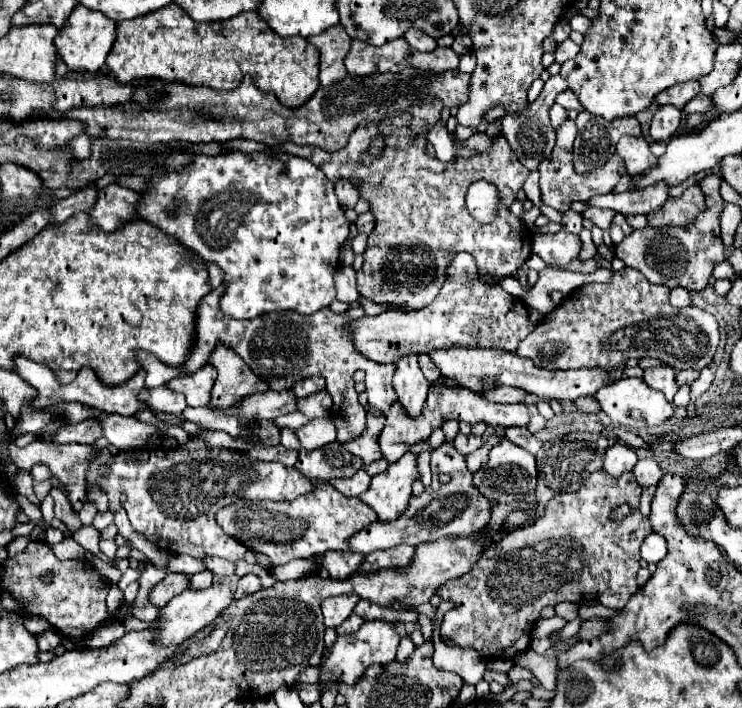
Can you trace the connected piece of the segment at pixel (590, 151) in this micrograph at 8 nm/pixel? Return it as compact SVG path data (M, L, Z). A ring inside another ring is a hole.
M581 112L575 124L579 130L573 146L573 166L577 174L601 168L615 154L615 146L621 136L641 136L641 128L635 116L607 122L591 116L589 112Z

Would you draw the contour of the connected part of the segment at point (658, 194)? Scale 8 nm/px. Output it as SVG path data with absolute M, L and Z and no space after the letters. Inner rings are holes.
M663 184L647 188L643 192L621 192L621 194L605 194L605 196L595 196L587 202L587 206L595 208L611 208L621 214L651 214L657 212L663 202L667 200L669 188Z

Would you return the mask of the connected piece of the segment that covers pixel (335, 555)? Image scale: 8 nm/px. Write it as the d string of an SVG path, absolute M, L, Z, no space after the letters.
M327 550L323 554L323 568L329 570L331 578L335 580L345 580L347 576L351 576L357 566L363 562L361 554L351 554L351 552L335 552L335 550Z

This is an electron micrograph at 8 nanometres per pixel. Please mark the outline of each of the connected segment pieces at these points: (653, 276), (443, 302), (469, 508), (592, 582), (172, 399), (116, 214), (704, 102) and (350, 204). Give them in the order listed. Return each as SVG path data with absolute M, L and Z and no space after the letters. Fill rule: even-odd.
M709 174L699 182L699 188L705 192L707 208L697 218L707 220L707 248L705 248L705 242L691 238L689 232L685 232L685 228L663 226L663 228L655 230L657 234L649 244L641 240L641 230L633 230L629 236L623 238L621 244L615 246L615 256L621 258L629 268L639 270L653 284L665 284L671 290L677 286L687 288L691 292L703 290L709 284L713 268L719 262L723 262L723 244L721 244L721 236L719 236L719 216L721 216L725 202L719 194L721 182L723 182L723 178L719 174Z
M459 252L449 262L449 268L445 270L445 284L441 286L441 292L433 300L433 304L427 304L421 310L407 310L407 312L387 310L379 316L363 316L363 318L353 322L353 342L355 342L355 348L365 358L369 358L373 362L379 362L379 364L391 364L391 362L399 360L409 350L415 352L415 354L421 354L421 352L433 350L433 348L463 346L463 348L503 348L507 352L515 352L517 344L529 332L533 332L535 326L537 324L533 324L529 320L527 306L519 298L509 296L509 292L505 292L499 286L481 282L473 256L469 256L467 252Z
M445 442L441 448L437 448L431 454L433 466L433 484L425 488L421 496L413 496L405 514L399 516L393 522L375 522L373 526L367 526L365 530L357 532L349 544L351 552L369 554L375 550L389 550L397 544L411 544L417 546L421 542L433 542L439 538L465 538L475 534L479 528L487 524L491 518L491 502L477 492L477 486L473 484L473 474L465 466L465 456L461 456L451 442ZM439 474L451 474L449 484L439 482Z
M601 470L593 472L577 492L553 498L545 514L535 524L515 530L487 546L467 574L449 580L437 590L441 600L453 604L443 618L441 636L453 638L457 646L469 646L479 654L489 654L489 658L513 658L529 648L531 630L545 606L555 606L557 602L599 602L607 608L625 608L639 588L635 580L639 570L639 546L645 536L653 532L649 518L639 512L639 498L641 486L637 484L633 472L605 476ZM621 504L629 504L633 512L625 516L625 520L613 520L611 512Z
M165 386L159 388L147 388L141 394L141 400L145 400L149 404L151 410L163 410L163 412L177 412L181 414L187 408L185 396L181 396L179 392L173 392Z
M111 184L99 192L99 198L87 214L95 224L99 224L105 232L113 232L137 218L137 200L141 200L139 192L131 188L123 188L119 184Z
M695 96L683 110L687 114L693 114L693 112L709 112L709 96Z
M343 178L335 182L335 194L343 208L355 208L355 204L359 200L359 188L353 182L343 180Z

